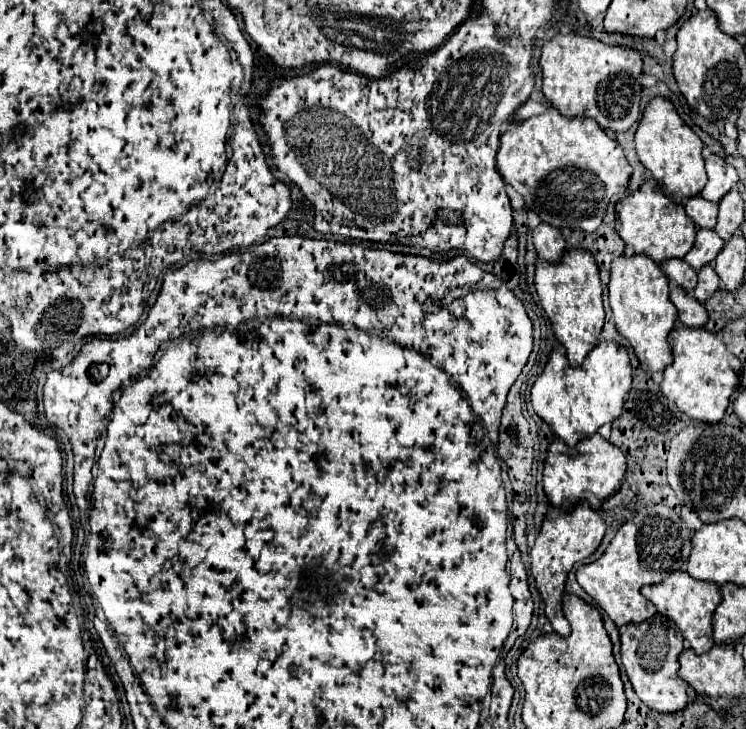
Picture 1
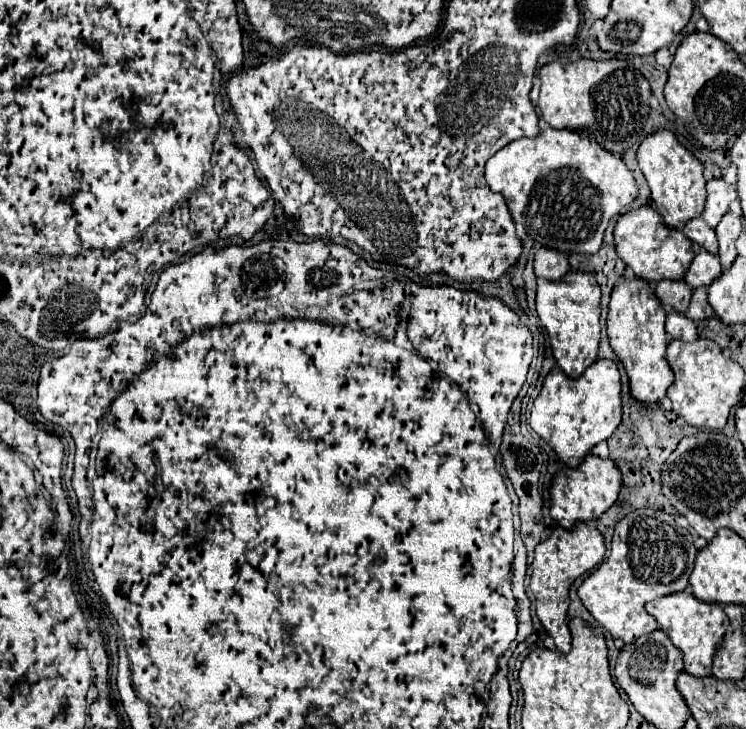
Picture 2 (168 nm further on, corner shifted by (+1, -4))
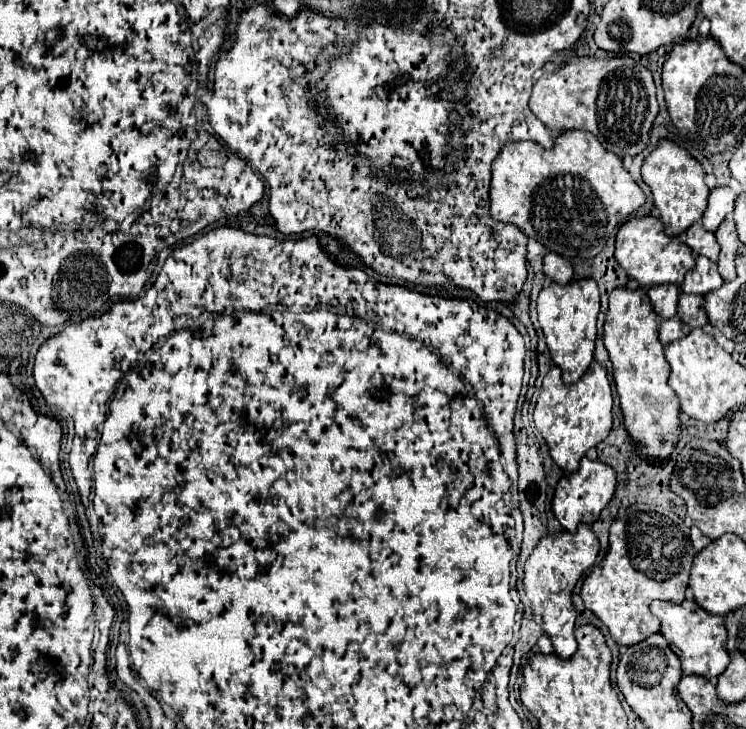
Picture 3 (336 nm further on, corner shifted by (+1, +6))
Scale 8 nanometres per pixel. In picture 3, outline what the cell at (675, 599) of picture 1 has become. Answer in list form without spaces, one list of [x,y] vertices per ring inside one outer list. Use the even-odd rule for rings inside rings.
[[[653,601],[651,613],[661,621],[661,635],[667,639],[671,651],[679,657],[683,675],[701,675],[709,681],[717,681],[717,677],[727,669],[729,655],[725,649],[727,631],[721,617],[711,617],[711,613],[703,613],[695,601],[683,601],[683,605],[671,605],[669,601]]]

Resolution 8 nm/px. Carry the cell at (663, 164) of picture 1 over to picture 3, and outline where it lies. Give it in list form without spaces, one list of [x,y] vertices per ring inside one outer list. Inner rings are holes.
[[[661,141],[659,147],[645,159],[643,181],[651,187],[653,203],[659,209],[659,219],[663,221],[669,237],[679,237],[691,225],[701,221],[707,207],[709,187],[705,185],[703,167],[683,147],[675,145],[673,141]]]

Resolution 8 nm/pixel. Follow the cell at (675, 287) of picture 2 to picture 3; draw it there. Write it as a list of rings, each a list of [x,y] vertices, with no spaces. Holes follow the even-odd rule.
[[[659,285],[655,289],[647,291],[653,311],[661,319],[671,319],[677,313],[677,299],[679,299],[679,289],[675,285]]]

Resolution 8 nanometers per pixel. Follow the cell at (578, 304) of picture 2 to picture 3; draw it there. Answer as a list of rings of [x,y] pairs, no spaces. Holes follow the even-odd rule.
[[[581,279],[571,285],[555,285],[549,281],[537,299],[539,325],[545,333],[545,343],[551,353],[553,363],[561,369],[561,377],[567,385],[579,381],[579,377],[589,369],[593,361],[595,335],[597,335],[597,315],[599,315],[599,289],[595,281]]]

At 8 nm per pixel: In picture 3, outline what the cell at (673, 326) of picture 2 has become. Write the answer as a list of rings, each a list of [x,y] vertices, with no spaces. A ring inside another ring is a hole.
[[[677,317],[665,319],[659,325],[659,341],[661,341],[661,345],[669,345],[671,341],[677,341],[681,337],[687,337],[687,333],[689,333],[687,325],[683,325]]]

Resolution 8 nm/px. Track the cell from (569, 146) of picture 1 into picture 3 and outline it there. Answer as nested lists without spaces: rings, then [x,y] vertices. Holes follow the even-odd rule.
[[[571,131],[567,135],[559,135],[551,151],[539,149],[539,145],[531,141],[509,141],[493,163],[489,203],[489,213],[495,221],[519,227],[527,237],[537,239],[549,251],[569,259],[591,259],[603,249],[615,229],[623,225],[627,217],[645,203],[645,195],[641,187],[631,179],[631,175],[623,169],[619,157],[605,151],[591,133]]]

